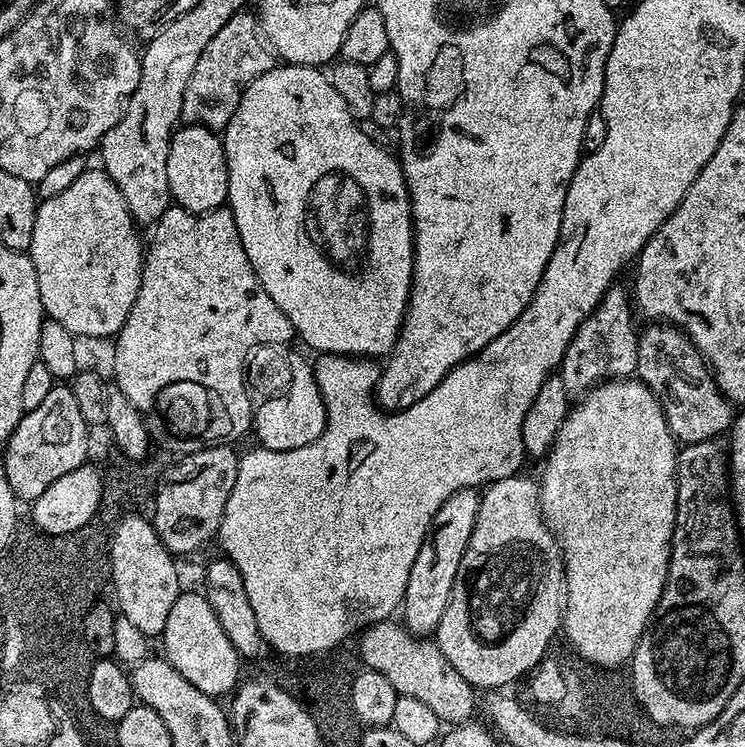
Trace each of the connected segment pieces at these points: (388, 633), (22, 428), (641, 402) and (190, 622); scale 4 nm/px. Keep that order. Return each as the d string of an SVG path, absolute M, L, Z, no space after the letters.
M392 618L383 620L359 633L358 641L360 640L360 656L364 659L363 667L382 674L386 678L386 682L390 682L390 686L394 686L397 696L415 698L418 702L430 706L430 710L434 710L434 714L438 714L441 722L448 723L449 720L449 725L459 726L471 721L473 719L472 695L474 695L472 685L466 682L466 678L462 678L462 674L458 674L458 670L454 670L454 666L450 666L450 662L446 662L442 650L435 642L409 632L403 623L396 621L395 624L394 621L395 619Z
M64 382L57 383L50 394L46 394L42 406L21 416L2 450L2 467L17 497L25 502L34 501L50 482L58 482L62 474L70 474L70 470L86 463L89 459L88 432L90 425L82 418L82 410L78 410L71 387Z
M639 378L606 380L603 384L588 389L579 400L580 404L573 403L569 407L568 417L564 419L554 438L554 446L543 461L544 473L538 476L538 485L541 514L560 545L564 560L566 599L563 607L563 635L568 635L569 642L576 647L573 648L575 655L599 667L602 664L616 664L616 660L624 660L624 656L628 656L632 644L636 644L636 636L640 636L640 628L644 628L644 620L648 620L648 612L652 612L652 604L656 604L656 596L660 596L661 590L664 589L668 577L668 563L672 557L672 535L676 529L678 441L668 428L666 414L659 398Z
M181 591L174 606L170 606L170 615L166 617L162 633L163 640L163 659L168 660L170 666L174 666L174 670L186 678L186 682L198 686L202 694L213 698L227 697L237 687L241 679L242 657L226 636L226 630L222 630L222 622L218 622L210 602L199 591Z

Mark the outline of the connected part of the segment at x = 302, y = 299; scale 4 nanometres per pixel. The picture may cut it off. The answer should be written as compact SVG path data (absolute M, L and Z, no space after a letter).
M285 63L271 68L266 74L254 78L238 102L238 110L222 133L224 157L228 167L227 207L234 214L238 226L238 238L242 238L242 250L258 274L258 282L274 298L274 306L286 314L292 324L292 331L301 336L316 354L338 354L357 358L384 358L396 345L400 329L404 326L404 314L408 311L408 294L412 290L412 202L408 195L406 178L400 169L400 161L380 144L375 144L361 125L346 110L346 102L338 95L338 90L328 81L327 75L319 67Z

